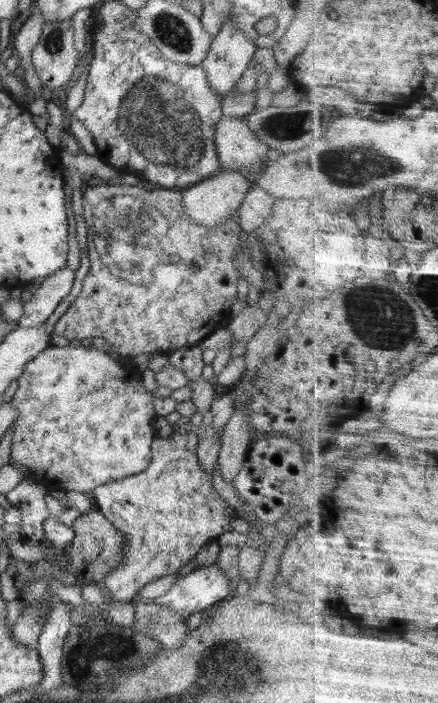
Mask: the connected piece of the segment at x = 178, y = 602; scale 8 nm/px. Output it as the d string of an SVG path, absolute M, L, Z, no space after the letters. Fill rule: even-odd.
M208 564L204 568L196 568L196 570L189 572L183 577L179 577L164 596L159 596L153 599L152 602L174 609L176 616L182 618L182 621L185 622L194 612L201 610L207 613L220 601L227 599L232 594L230 586L228 586L228 578L224 576L224 572L216 564Z

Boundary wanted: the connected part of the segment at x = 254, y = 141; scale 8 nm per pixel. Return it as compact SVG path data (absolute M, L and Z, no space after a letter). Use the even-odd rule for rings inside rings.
M225 115L216 126L214 143L223 170L248 173L254 163L264 166L270 152L246 121Z

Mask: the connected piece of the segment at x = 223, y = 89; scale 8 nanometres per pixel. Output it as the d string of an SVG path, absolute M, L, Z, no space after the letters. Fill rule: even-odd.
M229 15L200 64L212 89L222 96L233 93L236 82L245 73L256 49L254 42L250 42L236 28Z

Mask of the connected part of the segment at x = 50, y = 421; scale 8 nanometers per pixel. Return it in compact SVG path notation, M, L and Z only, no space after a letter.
M89 342L81 346L53 346L42 350L40 354L36 354L30 362L24 366L24 372L18 378L18 388L11 400L16 410L16 420L14 424L14 433L12 433L11 458L18 464L26 466L31 472L31 478L45 487L48 492L61 489L63 491L74 490L74 492L82 492L86 494L92 492L96 486L127 478L132 474L139 474L142 470L148 468L148 464L152 462L152 440L156 435L154 427L152 427L153 419L157 417L154 410L154 399L156 395L150 393L142 384L138 374L130 365L118 363L117 356L112 351L104 347L100 343Z

